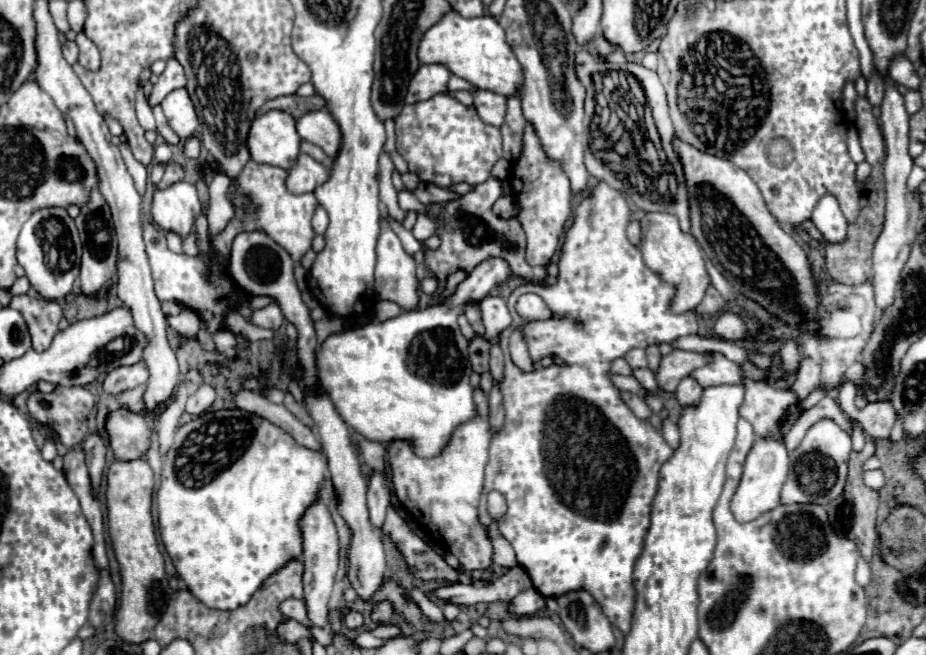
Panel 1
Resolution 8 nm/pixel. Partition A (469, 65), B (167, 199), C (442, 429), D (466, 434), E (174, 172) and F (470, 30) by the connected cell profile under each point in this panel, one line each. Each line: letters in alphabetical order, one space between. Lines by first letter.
A F
B
C
D
E

